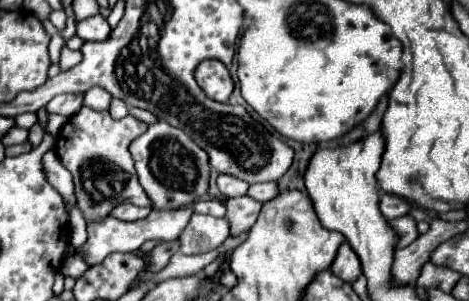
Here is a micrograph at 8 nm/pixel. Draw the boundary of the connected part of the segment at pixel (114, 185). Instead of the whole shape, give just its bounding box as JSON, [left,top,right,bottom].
[57,107,151,223]

